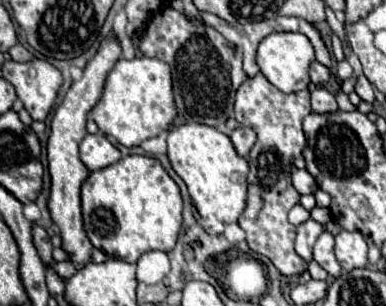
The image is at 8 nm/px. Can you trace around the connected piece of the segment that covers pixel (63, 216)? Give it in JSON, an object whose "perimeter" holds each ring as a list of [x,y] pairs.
{"perimeter":[[[113,38],[103,40],[95,58],[85,66],[83,78],[71,84],[69,92],[65,94],[65,100],[55,110],[53,120],[51,120],[51,134],[47,140],[47,160],[49,160],[49,174],[51,174],[51,190],[49,190],[47,206],[49,206],[53,222],[59,226],[61,246],[69,254],[69,260],[77,270],[81,270],[93,258],[93,244],[89,242],[89,238],[83,230],[81,200],[79,200],[79,188],[81,188],[83,180],[89,176],[89,170],[85,168],[85,164],[81,164],[77,146],[83,140],[83,136],[87,134],[87,130],[85,130],[87,114],[101,98],[105,76],[119,58],[121,58],[121,48],[119,48],[117,40],[113,40]]]}

